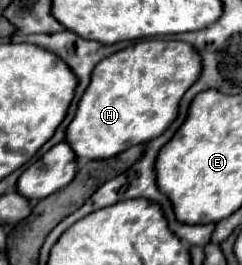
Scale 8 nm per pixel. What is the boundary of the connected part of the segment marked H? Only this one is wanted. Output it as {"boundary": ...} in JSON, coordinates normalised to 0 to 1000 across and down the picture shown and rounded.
{"boundary":[[[579,151],[430,219],[322,385],[273,536],[314,596],[430,604],[661,513],[736,438],[736,385],[826,279],[826,211],[769,158]]]}

